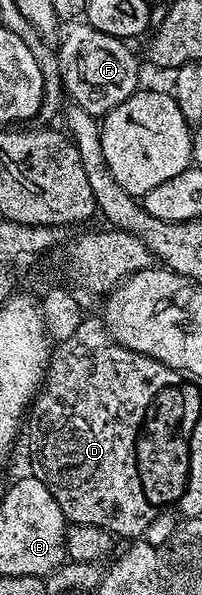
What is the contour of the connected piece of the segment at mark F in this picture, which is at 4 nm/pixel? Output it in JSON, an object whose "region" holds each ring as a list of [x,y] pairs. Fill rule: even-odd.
{"region":[[[77,22],[65,37],[62,35],[61,49],[56,49],[57,66],[61,69],[61,86],[68,99],[74,104],[83,106],[87,114],[104,118],[133,93],[138,91],[137,56],[129,49],[126,41],[111,34],[95,30],[88,22]]]}

